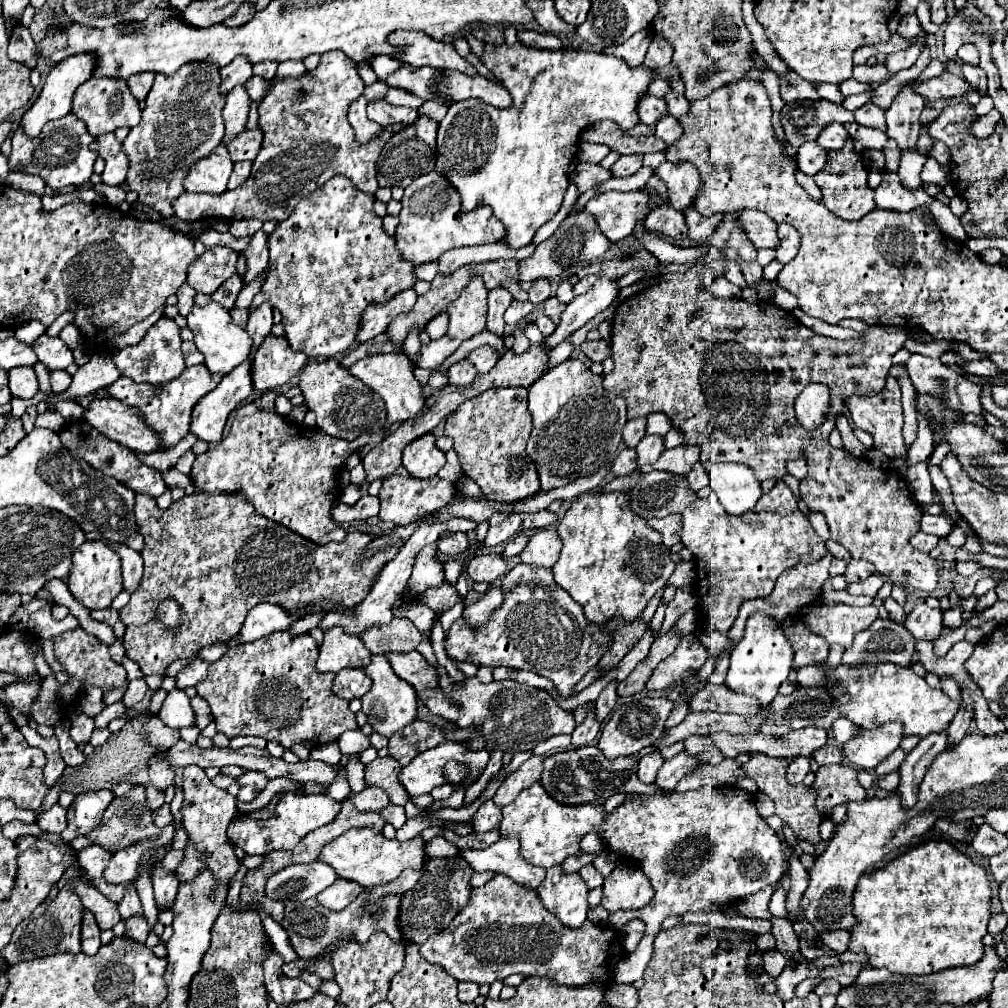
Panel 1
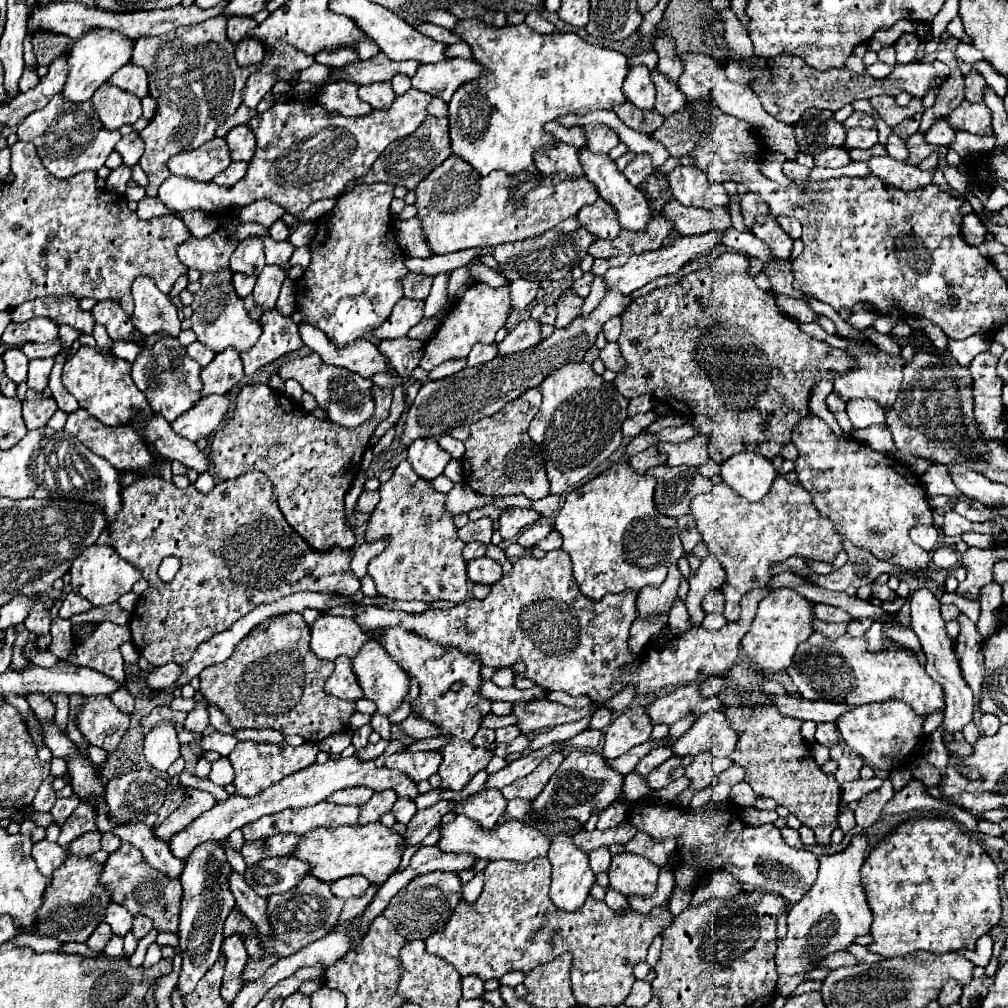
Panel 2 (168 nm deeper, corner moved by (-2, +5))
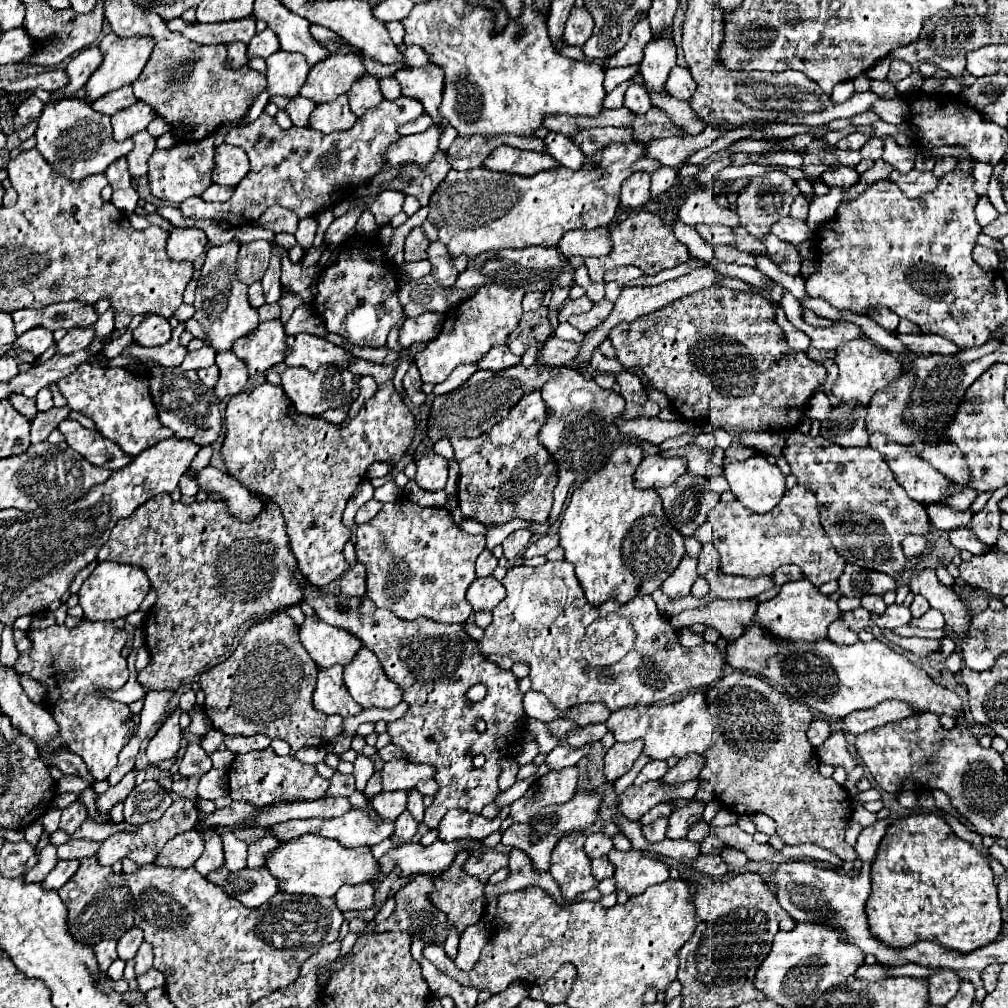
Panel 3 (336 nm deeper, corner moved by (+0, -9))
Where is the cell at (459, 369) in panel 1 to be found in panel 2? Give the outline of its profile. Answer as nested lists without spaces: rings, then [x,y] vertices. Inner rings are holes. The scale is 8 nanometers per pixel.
[[[474,345],[474,349],[470,351],[470,355],[466,357],[468,367],[478,367],[490,359],[496,357],[496,345]]]

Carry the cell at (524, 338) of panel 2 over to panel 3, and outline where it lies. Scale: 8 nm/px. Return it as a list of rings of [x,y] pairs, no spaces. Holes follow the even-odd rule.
[[[552,337],[542,345],[542,353],[538,355],[538,359],[552,367],[578,367],[578,361],[576,361],[578,351],[580,351],[580,343]]]

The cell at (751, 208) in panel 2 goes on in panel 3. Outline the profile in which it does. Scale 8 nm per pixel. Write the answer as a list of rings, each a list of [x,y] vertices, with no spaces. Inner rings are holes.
[[[772,169],[772,171],[758,175],[758,177],[750,177],[746,187],[740,189],[738,199],[736,199],[736,213],[740,215],[740,225],[754,237],[768,235],[768,227],[776,219],[782,219],[790,213],[790,205],[798,195],[800,195],[800,189],[798,189],[796,181],[790,179],[780,169]]]

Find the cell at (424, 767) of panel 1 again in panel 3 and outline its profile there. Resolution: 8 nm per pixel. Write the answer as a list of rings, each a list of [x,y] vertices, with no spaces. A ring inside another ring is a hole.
[[[392,759],[384,763],[384,769],[380,771],[384,791],[398,791],[398,789],[414,789],[418,781],[422,779],[434,779],[434,767],[432,765],[418,765],[404,759]]]

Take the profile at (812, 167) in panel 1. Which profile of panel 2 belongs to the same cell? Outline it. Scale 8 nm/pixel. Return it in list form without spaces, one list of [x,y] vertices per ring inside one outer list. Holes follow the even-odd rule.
[[[826,147],[824,151],[814,155],[816,167],[842,167],[850,163],[850,155],[842,147]]]

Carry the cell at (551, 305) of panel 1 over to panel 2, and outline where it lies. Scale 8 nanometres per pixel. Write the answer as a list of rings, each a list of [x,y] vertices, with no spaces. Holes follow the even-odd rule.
[[[564,289],[562,295],[556,301],[556,309],[558,309],[558,317],[556,317],[556,327],[566,327],[572,319],[578,317],[580,309],[582,309],[582,297],[574,291]]]

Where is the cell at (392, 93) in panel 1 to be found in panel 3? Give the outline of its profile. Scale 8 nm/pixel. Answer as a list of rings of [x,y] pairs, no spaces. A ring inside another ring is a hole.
[[[380,79],[380,91],[384,95],[384,99],[398,99],[402,93],[400,93],[400,85],[396,83],[396,79]]]

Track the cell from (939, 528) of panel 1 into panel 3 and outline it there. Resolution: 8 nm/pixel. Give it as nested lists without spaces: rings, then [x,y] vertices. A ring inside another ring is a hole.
[[[966,527],[950,531],[950,541],[952,541],[954,547],[958,547],[958,549],[968,549],[968,551],[974,553],[974,555],[984,555],[984,553],[986,553],[986,543],[982,543],[982,541],[974,535],[974,531],[970,531],[970,529],[966,529]]]

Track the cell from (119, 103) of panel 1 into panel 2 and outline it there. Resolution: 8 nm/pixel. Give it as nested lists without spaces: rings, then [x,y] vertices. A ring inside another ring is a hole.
[[[108,81],[94,91],[90,101],[102,125],[110,131],[126,123],[134,123],[142,117],[140,99],[132,93],[126,93],[124,89],[116,89],[116,85]]]

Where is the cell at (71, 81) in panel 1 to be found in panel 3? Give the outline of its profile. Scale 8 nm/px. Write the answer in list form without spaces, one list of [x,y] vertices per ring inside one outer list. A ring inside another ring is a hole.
[[[116,33],[106,35],[98,45],[104,51],[104,63],[100,65],[100,69],[96,69],[96,75],[92,75],[92,79],[88,79],[86,89],[88,89],[88,101],[98,99],[100,95],[106,95],[110,91],[116,91],[124,85],[130,85],[138,79],[138,75],[142,73],[144,65],[148,63],[152,49],[154,49],[154,39],[152,37],[142,37],[142,35],[134,35],[134,37],[118,37]]]

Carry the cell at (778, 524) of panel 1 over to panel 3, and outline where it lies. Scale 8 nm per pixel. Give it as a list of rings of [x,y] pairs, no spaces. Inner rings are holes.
[[[804,485],[788,489],[782,501],[772,511],[762,515],[746,509],[740,501],[720,501],[710,511],[708,521],[714,527],[714,545],[720,553],[722,573],[726,575],[756,579],[762,575],[772,575],[772,571],[782,565],[794,563],[804,571],[808,581],[820,587],[826,581],[838,581],[846,567],[846,561],[836,553],[830,539],[824,535],[814,493]]]

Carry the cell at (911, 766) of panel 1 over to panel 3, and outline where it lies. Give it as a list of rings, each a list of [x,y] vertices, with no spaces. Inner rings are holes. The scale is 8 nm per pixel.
[[[876,821],[874,825],[868,825],[860,835],[858,835],[858,841],[854,845],[856,853],[858,853],[858,859],[864,861],[864,863],[872,863],[876,859],[876,851],[878,851],[878,845],[880,845],[880,839],[884,837],[886,833],[886,827],[888,827],[888,821]]]

